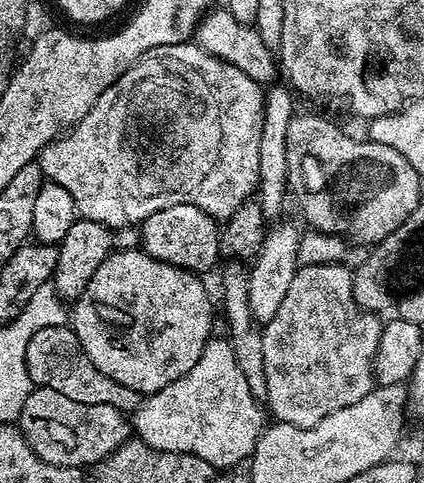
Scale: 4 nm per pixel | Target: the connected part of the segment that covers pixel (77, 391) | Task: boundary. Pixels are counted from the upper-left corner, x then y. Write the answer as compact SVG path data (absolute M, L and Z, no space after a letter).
M66 324L44 326L44 330L36 330L36 334L32 334L32 342L28 342L26 361L28 374L35 385L60 390L60 394L75 402L88 402L88 406L116 406L116 410L132 414L144 399L143 393L120 386L120 382L96 370L96 366L92 366L92 358L84 354L84 346L80 346L80 338L76 338L73 327Z

